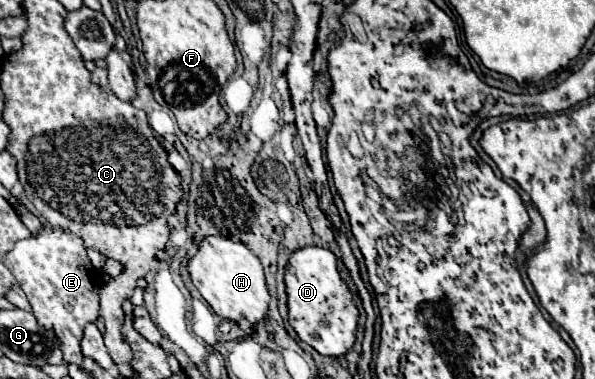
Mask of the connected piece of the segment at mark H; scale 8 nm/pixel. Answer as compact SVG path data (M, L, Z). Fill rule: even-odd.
M209 236L201 242L197 254L189 262L189 274L193 284L199 288L201 296L209 302L209 306L221 318L239 322L241 318L257 324L267 318L271 294L265 284L265 274L261 260L235 238L225 236Z

